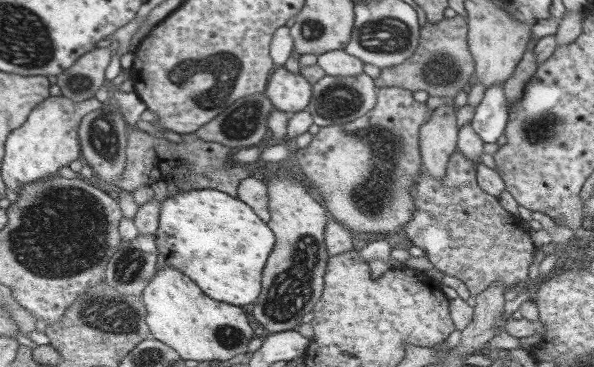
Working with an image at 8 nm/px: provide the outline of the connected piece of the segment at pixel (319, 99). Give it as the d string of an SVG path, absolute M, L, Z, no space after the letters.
M363 72L345 77L324 74L321 79L312 83L311 99L304 109L312 123L319 128L355 121L375 106L377 88L374 82Z

